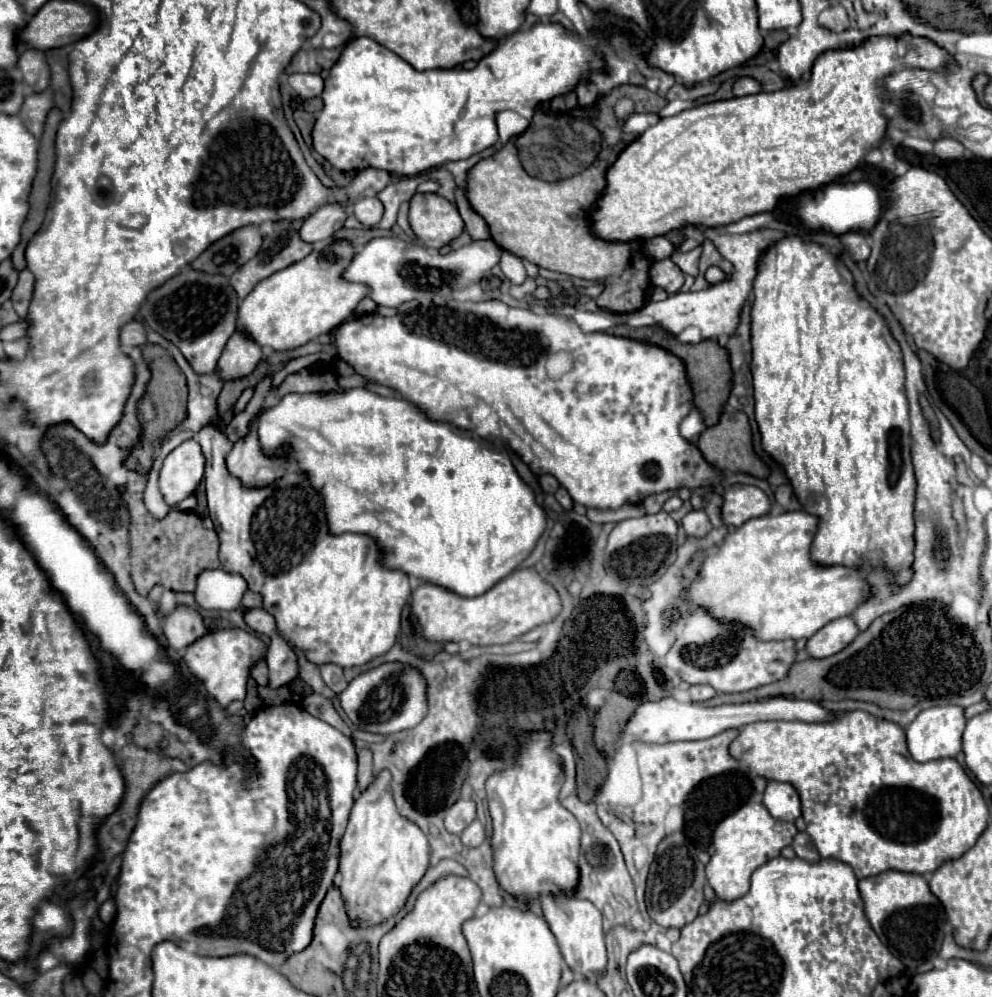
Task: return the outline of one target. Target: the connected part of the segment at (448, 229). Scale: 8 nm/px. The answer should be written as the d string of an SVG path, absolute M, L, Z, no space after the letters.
M415 193L411 197L409 223L415 237L429 249L441 249L463 231L457 207L437 193Z

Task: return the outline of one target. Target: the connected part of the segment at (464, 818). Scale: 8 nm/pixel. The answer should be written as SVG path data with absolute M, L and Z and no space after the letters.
M459 799L457 803L453 803L447 809L445 829L449 833L459 835L469 823L475 821L475 813L477 813L477 807L475 807L475 801L473 799Z

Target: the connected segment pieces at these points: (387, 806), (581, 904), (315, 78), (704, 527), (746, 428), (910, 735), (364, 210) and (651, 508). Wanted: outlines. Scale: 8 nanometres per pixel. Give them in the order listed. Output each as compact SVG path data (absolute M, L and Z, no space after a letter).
M383 769L375 775L369 789L359 793L341 839L339 889L349 917L353 921L365 921L367 925L377 925L395 915L429 867L427 835L413 821L399 815L389 783L391 773Z
M541 895L539 905L543 909L543 917L549 923L553 935L557 937L559 949L567 965L585 977L593 977L605 971L607 951L605 951L605 933L601 927L601 911L585 899L577 895Z
M293 73L289 75L289 83L293 85L295 93L303 99L311 99L323 93L323 79L321 75L313 73Z
M691 511L683 519L683 529L689 537L705 537L711 531L711 521L705 511Z
M723 413L721 421L709 429L705 429L697 441L701 453L705 459L715 465L721 471L731 471L731 473L749 473L755 477L769 477L769 467L755 455L753 451L753 435L751 435L751 425L745 413Z
M937 705L921 711L917 719L907 727L907 745L915 761L933 761L943 757L955 757L961 751L961 733L967 725L965 709L959 705Z
M361 197L353 203L353 215L365 227L375 227L383 217L383 205L377 197Z
M665 491L665 493L659 493L659 495L651 495L651 497L647 497L647 499L643 501L645 511L647 511L647 513L659 513L659 511L663 509L663 503L665 503L671 495L675 495L675 493Z

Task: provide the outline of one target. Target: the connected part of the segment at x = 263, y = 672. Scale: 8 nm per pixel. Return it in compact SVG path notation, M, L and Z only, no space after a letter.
M261 661L257 665L253 665L251 669L251 677L259 683L259 685L267 685L269 683L269 673L267 673L267 665Z

